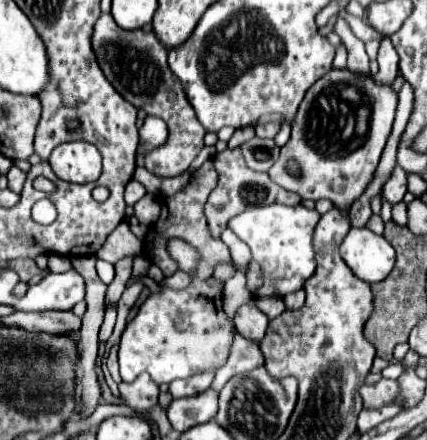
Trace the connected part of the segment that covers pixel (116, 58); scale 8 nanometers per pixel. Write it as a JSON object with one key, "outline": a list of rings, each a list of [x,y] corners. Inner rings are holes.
{"outline":[[[98,19],[92,33],[92,49],[96,53],[98,65],[110,85],[134,107],[144,109],[148,115],[156,115],[166,121],[168,125],[168,141],[148,153],[146,157],[146,169],[158,177],[178,177],[182,175],[198,151],[204,147],[204,127],[196,119],[196,113],[192,105],[188,103],[180,81],[172,75],[168,63],[166,63],[166,49],[158,43],[154,33],[146,33],[142,29],[138,31],[126,31],[116,25],[114,19]]]}

